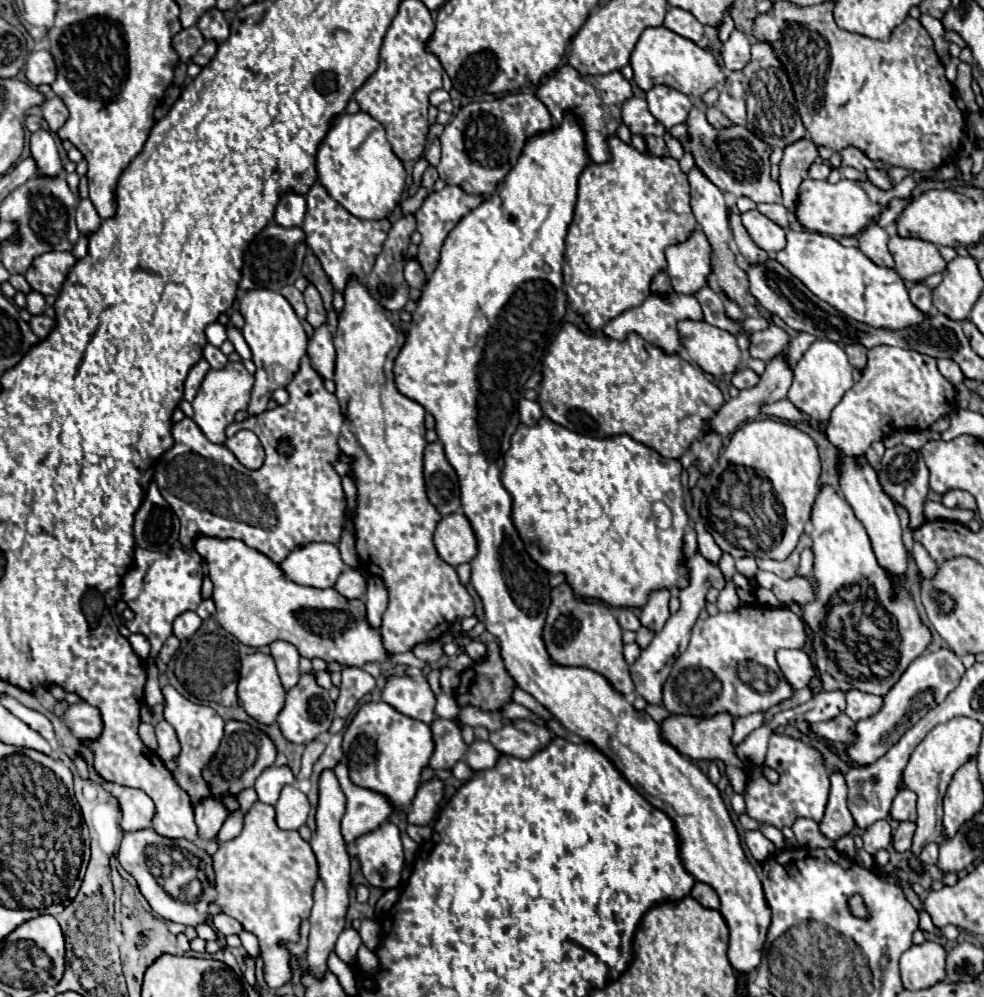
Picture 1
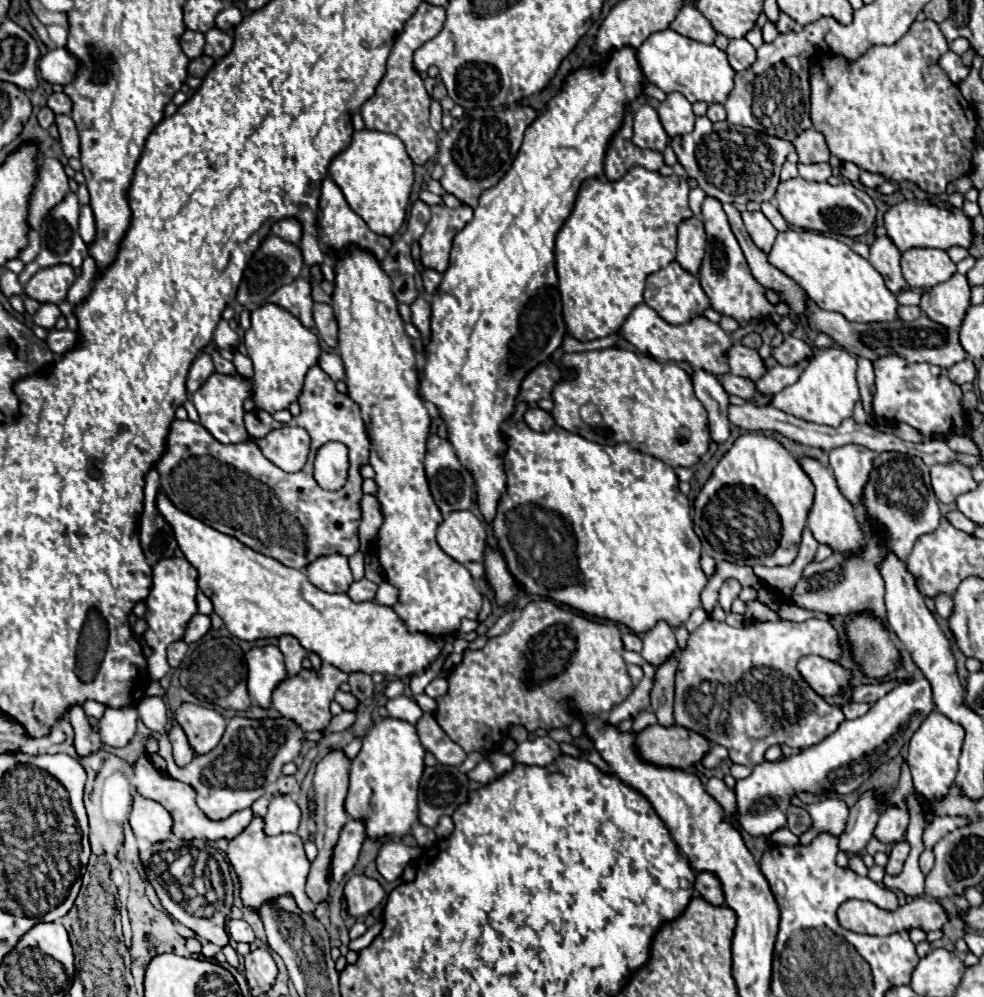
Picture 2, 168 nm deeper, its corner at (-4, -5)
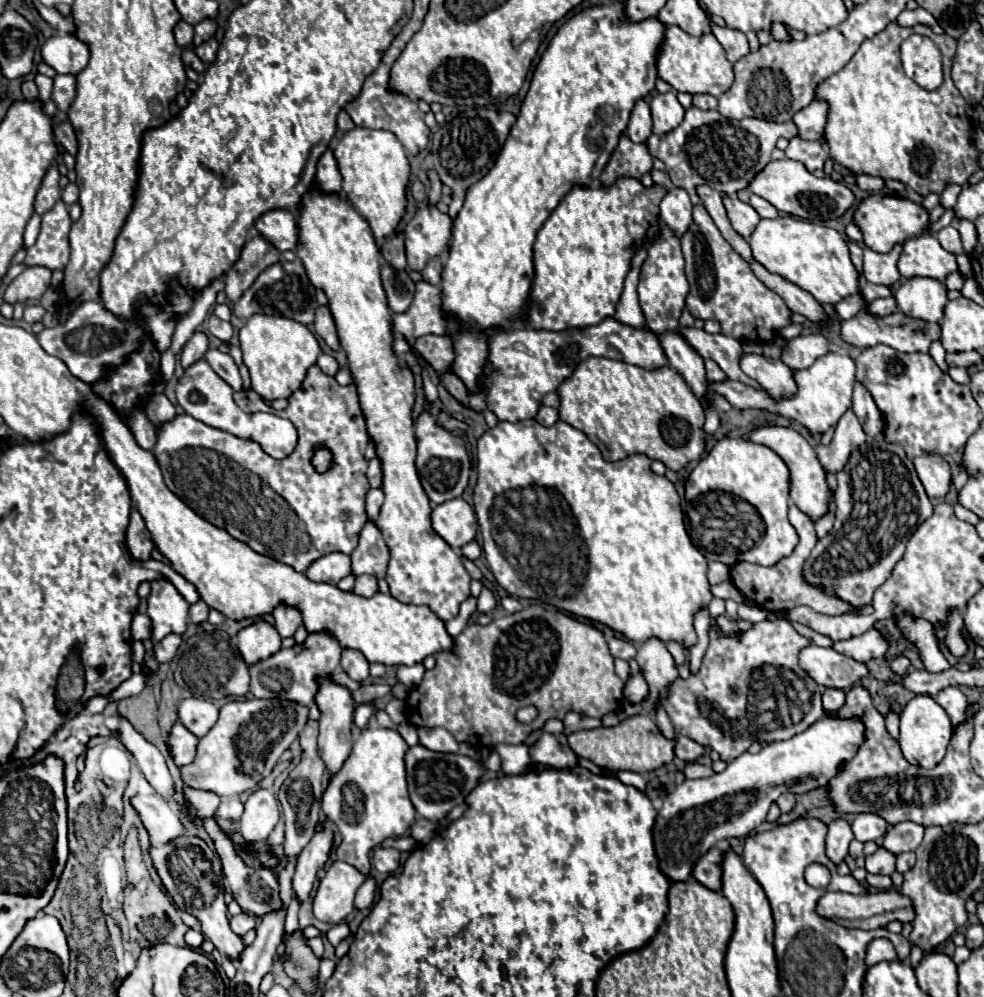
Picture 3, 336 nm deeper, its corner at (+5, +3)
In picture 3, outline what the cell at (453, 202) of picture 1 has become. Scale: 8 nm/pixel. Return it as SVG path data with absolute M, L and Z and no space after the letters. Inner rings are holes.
M421 204L413 220L405 228L407 266L421 272L429 258L439 256L451 240L451 218L439 212L435 206Z

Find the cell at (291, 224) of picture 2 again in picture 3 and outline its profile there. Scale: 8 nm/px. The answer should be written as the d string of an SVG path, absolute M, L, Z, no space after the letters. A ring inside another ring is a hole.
M277 208L261 214L255 220L255 228L281 252L297 248L297 222L289 210Z

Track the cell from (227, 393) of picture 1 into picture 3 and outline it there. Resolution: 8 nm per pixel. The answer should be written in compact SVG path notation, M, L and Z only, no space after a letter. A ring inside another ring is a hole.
M197 360L189 368L185 368L185 372L179 378L179 384L175 388L175 394L177 394L177 402L183 406L183 410L189 416L193 416L195 420L201 420L207 426L231 432L239 438L251 438L251 440L259 442L263 446L263 450L273 458L285 458L287 454L291 454L291 450L297 444L297 430L289 420L279 418L275 414L263 414L263 412L247 414L247 412L243 412L233 402L231 386L227 386L227 382L223 382L205 360Z

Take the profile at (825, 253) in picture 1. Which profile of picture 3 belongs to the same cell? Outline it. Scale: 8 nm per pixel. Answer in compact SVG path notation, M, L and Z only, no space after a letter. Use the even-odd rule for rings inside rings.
M779 216L775 220L761 220L749 236L753 258L771 274L807 290L821 304L837 304L849 294L861 292L857 270L849 258L847 242L841 234L827 226L817 226L807 220Z

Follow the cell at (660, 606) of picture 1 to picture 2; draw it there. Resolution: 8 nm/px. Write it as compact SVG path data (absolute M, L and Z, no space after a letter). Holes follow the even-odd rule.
M660 620L652 630L644 632L642 640L644 648L640 654L654 666L656 662L660 662L660 658L664 658L664 654L668 654L668 650L672 650L672 646L678 646L674 638L674 628L664 620Z

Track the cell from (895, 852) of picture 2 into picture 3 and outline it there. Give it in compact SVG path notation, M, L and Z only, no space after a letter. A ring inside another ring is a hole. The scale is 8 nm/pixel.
M877 848L875 854L865 858L865 870L869 874L887 874L891 876L895 872L895 856L887 854L887 850Z

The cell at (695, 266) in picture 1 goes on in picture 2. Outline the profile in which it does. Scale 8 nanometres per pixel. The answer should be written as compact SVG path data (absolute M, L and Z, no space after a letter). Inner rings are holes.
M690 218L688 222L680 224L678 230L678 254L676 262L692 276L698 276L706 248L706 234L704 226L698 218Z

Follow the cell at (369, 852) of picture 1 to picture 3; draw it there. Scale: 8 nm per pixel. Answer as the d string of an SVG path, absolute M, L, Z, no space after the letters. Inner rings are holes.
M375 848L373 850L373 866L383 874L393 874L399 868L401 854L395 848Z

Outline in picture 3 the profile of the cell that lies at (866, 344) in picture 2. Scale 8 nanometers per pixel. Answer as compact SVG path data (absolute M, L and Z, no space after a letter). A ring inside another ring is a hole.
M861 310L851 320L845 320L841 326L843 340L857 346L857 348L869 348L877 344L887 344L899 352L929 352L929 344L939 338L939 326L931 322L919 322L915 318L907 318L905 314L891 314L887 318L871 318L865 310Z

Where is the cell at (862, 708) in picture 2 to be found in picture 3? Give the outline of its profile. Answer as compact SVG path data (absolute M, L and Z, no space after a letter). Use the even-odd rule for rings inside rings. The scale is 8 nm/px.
M827 688L823 690L823 708L827 712L835 712L843 706L845 702L845 692L843 690L835 690L835 688Z

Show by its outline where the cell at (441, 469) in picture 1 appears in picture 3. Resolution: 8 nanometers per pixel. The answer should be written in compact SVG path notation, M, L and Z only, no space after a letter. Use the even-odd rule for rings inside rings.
M423 412L415 420L415 438L417 438L417 472L429 500L433 504L441 504L445 500L459 498L467 486L471 472L471 460L465 442L461 438L455 438L443 426L439 426L431 412Z

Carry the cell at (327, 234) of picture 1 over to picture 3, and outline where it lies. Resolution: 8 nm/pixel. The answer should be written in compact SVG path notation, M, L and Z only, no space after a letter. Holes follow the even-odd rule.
M331 146L317 160L317 176L315 176L315 180L327 192L341 192L341 172L339 172L339 166L337 166L337 160L335 160L335 154L333 154Z

